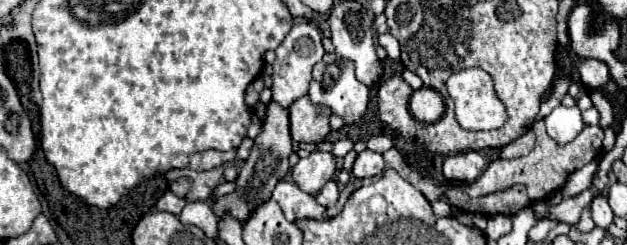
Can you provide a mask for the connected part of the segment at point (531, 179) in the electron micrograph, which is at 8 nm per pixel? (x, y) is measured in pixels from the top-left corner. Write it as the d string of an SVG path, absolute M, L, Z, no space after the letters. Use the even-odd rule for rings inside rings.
M542 119L534 123L534 133L536 133L536 147L532 149L530 155L518 159L494 159L476 181L464 183L464 193L468 193L470 197L480 197L494 191L510 189L514 185L526 185L526 191L532 201L548 199L554 191L560 191L564 187L570 173L578 171L582 165L586 165L598 155L604 139L604 129L600 125L584 125L584 129L578 133L574 141L560 145L546 133Z

